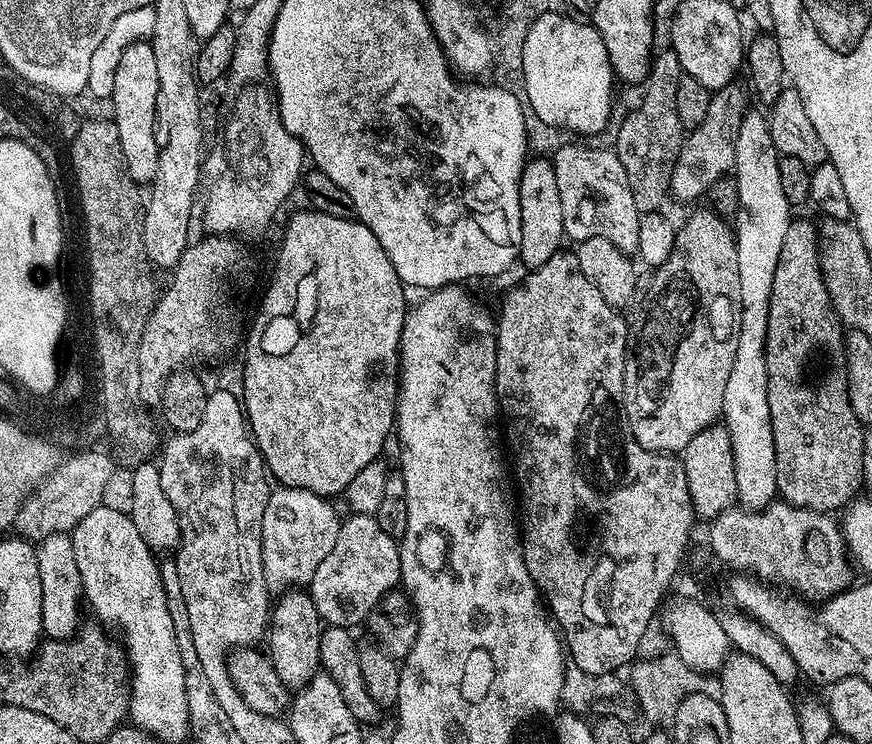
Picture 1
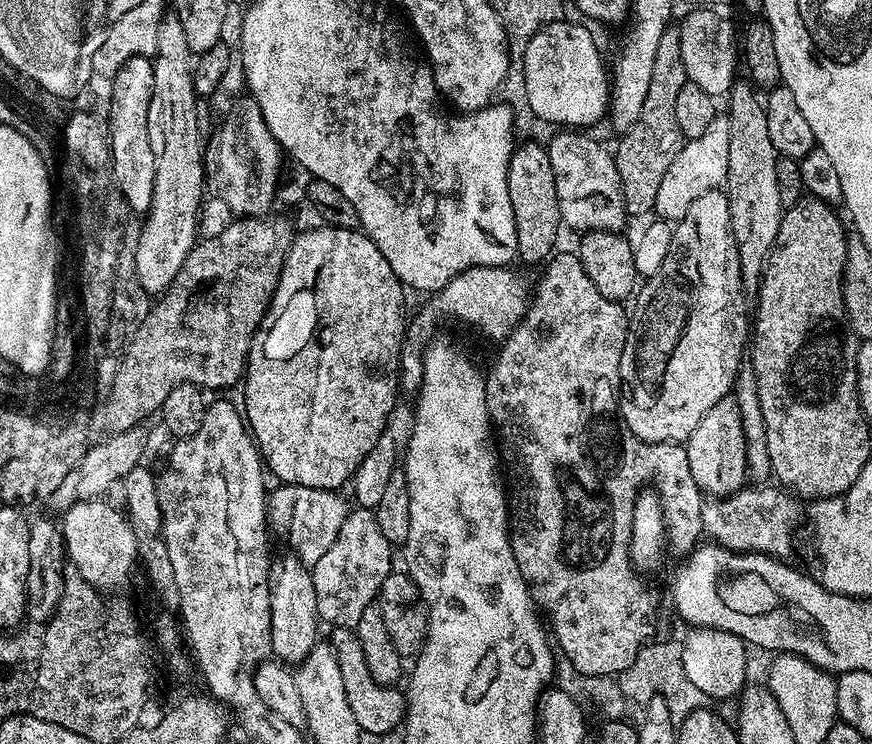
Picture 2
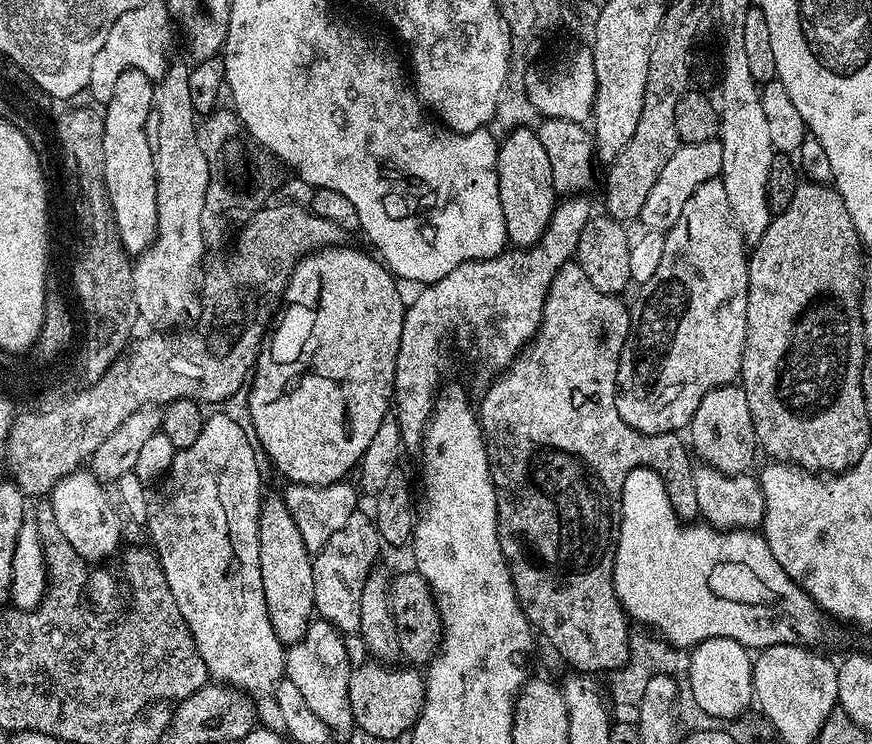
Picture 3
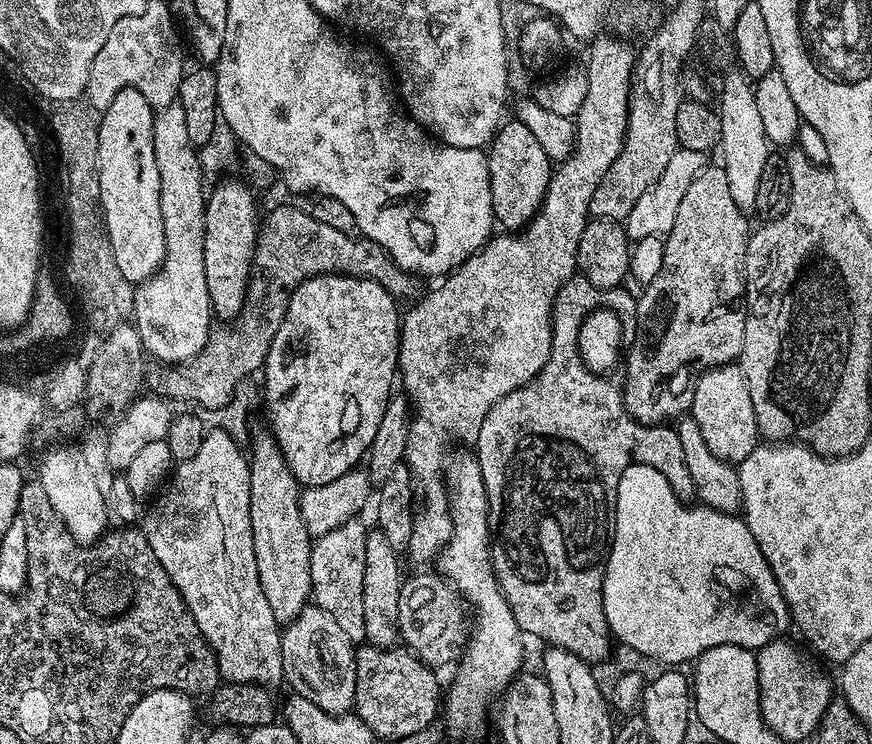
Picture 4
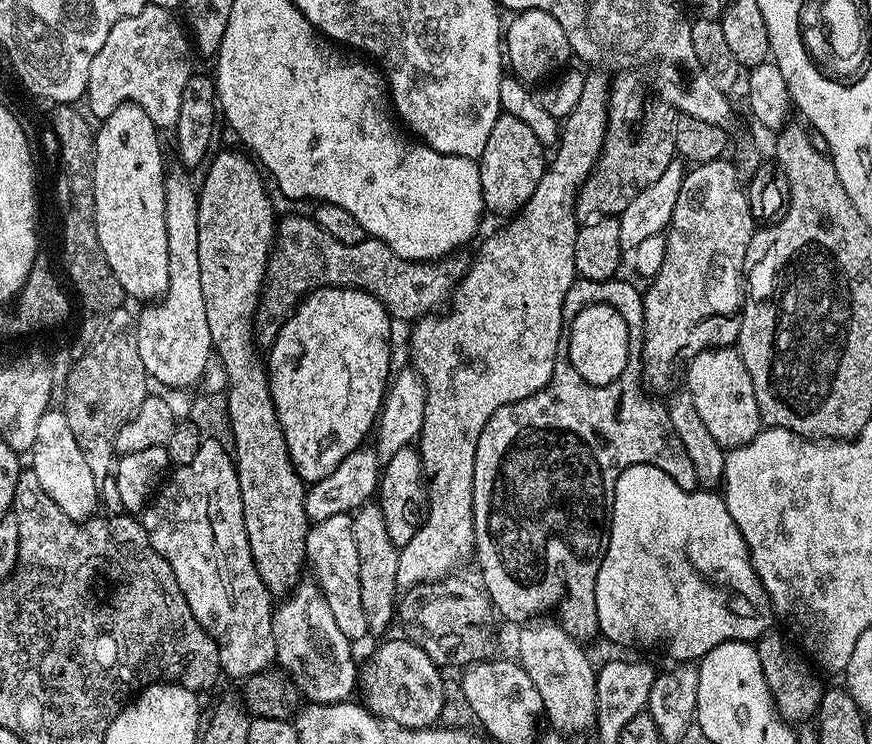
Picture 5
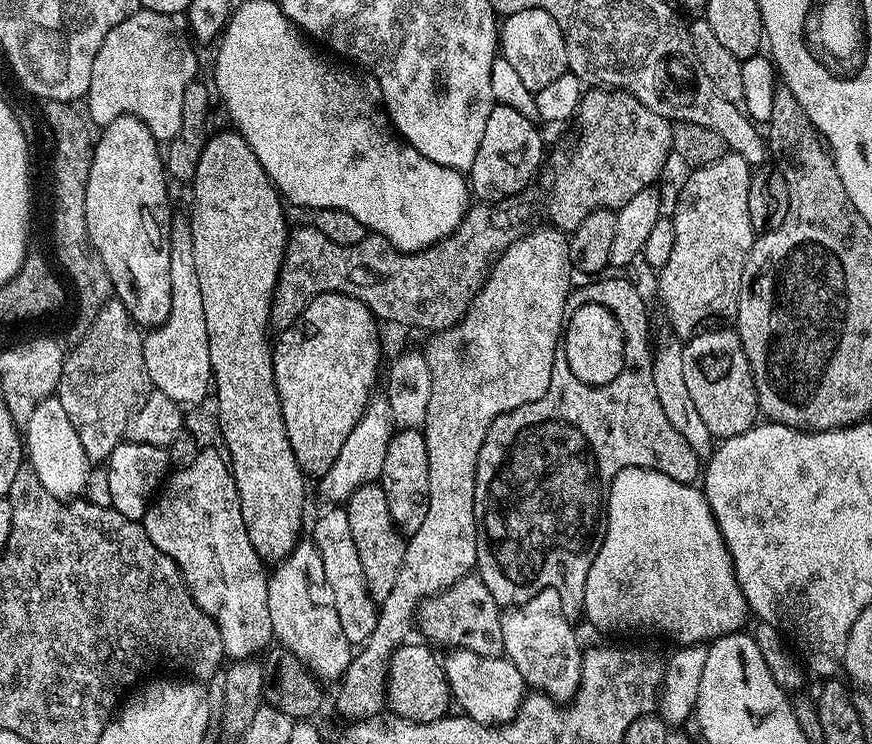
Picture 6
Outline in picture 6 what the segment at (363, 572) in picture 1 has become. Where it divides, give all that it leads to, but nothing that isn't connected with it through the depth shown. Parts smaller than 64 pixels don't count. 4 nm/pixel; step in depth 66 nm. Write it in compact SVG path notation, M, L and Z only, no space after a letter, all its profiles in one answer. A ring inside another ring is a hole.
M332 506L316 520L312 528L311 543L315 544L318 554L322 554L322 567L326 569L326 582L330 582L330 590L334 590L334 607L338 610L338 622L342 622L342 634L353 646L362 646L374 634L374 626L378 622L378 604L373 600L366 586L366 574L362 572L362 558L358 558L358 546L354 544L354 534L350 534L350 518L347 511L340 506Z

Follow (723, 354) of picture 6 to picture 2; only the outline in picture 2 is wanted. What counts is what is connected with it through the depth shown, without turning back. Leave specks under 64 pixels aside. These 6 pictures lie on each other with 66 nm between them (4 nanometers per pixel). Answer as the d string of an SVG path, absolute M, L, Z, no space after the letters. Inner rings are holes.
M720 400L710 406L686 441L690 474L694 474L694 482L708 498L733 496L747 481L744 479L748 476L748 436L744 433L744 416L734 400Z

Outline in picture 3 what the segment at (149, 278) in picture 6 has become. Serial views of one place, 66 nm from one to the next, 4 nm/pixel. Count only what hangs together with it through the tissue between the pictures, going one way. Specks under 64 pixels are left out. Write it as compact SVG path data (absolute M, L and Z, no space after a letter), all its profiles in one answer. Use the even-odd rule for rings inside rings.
M126 70L118 74L114 94L103 105L106 130L102 150L106 150L104 181L116 219L116 229L129 257L145 252L154 242L158 230L158 198L152 147L148 141L148 115L152 109L154 81L142 70Z

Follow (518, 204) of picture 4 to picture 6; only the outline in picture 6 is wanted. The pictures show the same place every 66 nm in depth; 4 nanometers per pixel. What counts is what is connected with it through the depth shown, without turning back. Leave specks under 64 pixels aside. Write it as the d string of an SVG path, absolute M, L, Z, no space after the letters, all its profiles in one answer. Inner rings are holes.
M505 104L493 105L486 120L485 133L478 152L468 171L471 193L483 203L495 203L506 197L523 193L535 176L541 162L544 146L537 123Z

